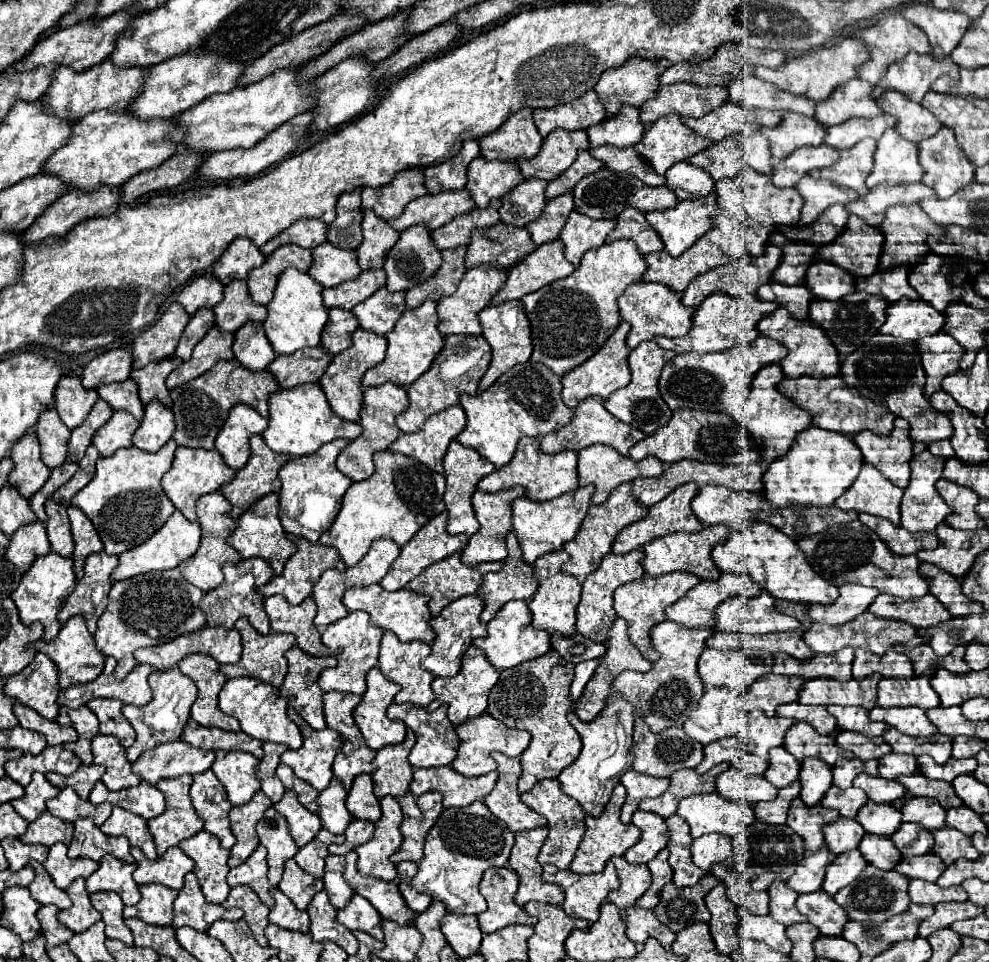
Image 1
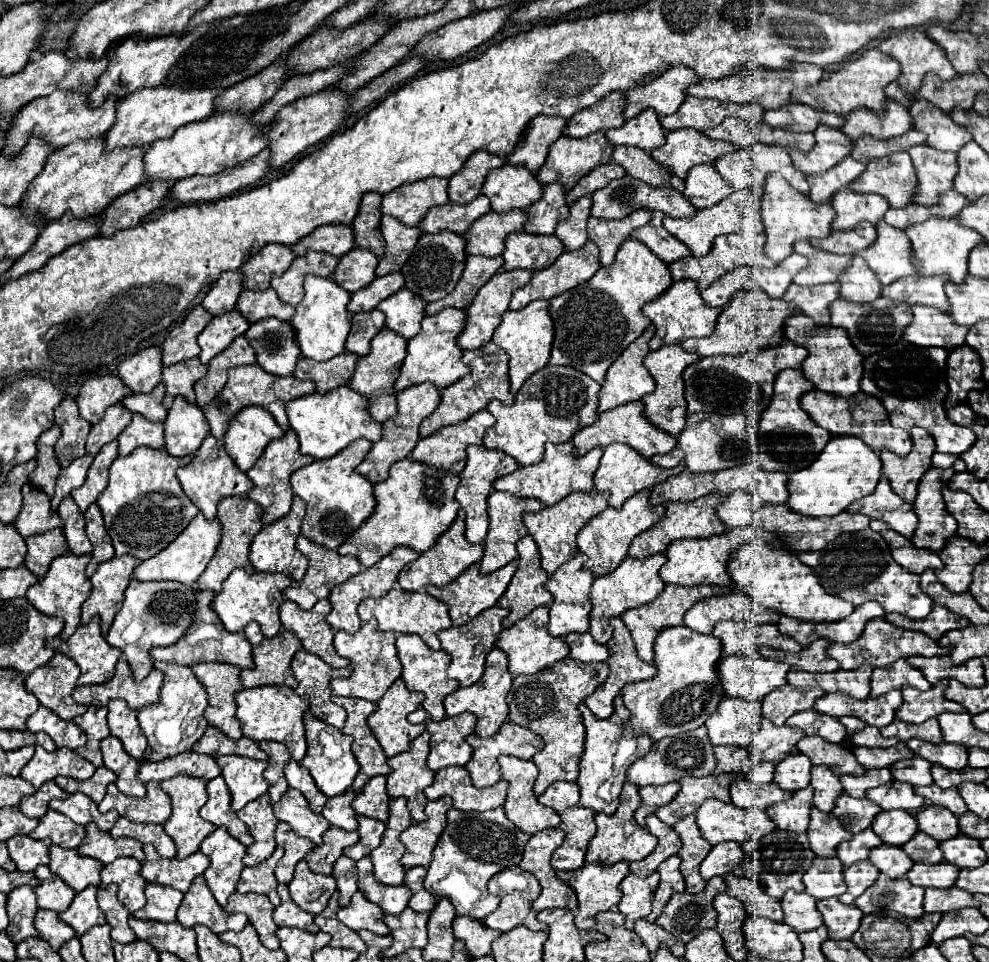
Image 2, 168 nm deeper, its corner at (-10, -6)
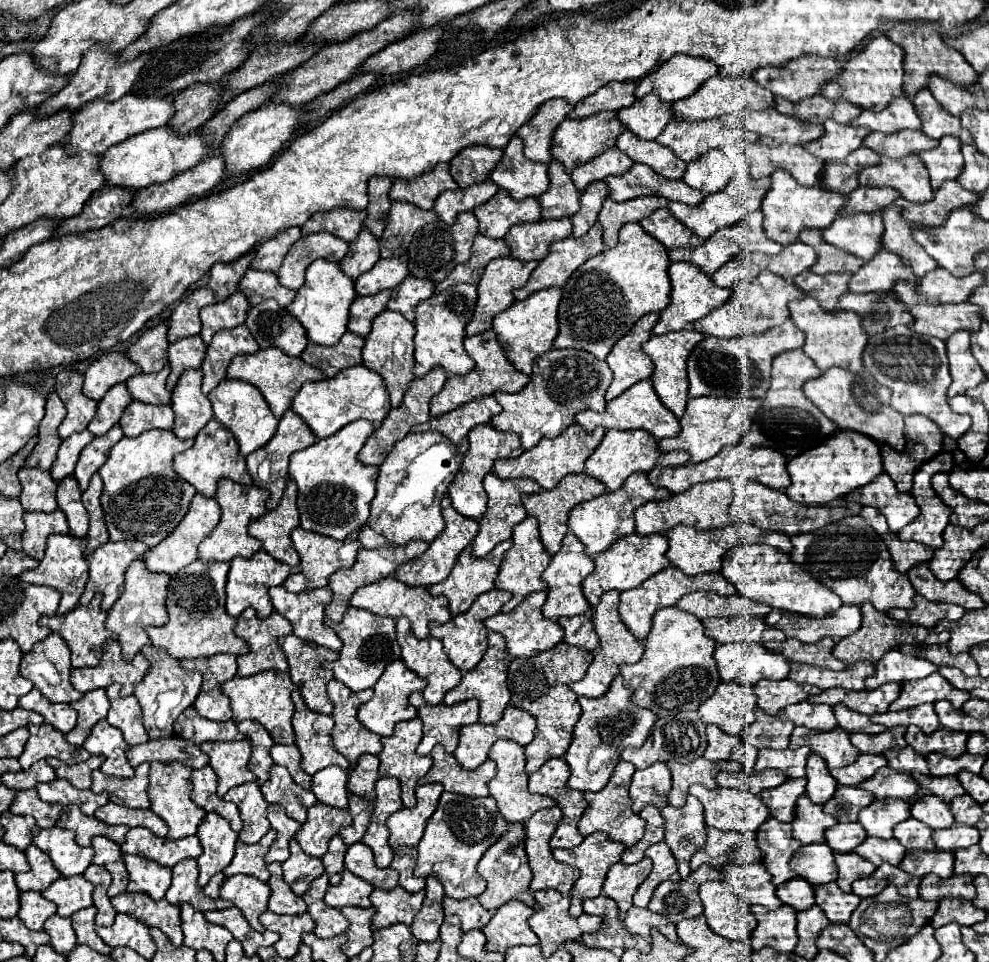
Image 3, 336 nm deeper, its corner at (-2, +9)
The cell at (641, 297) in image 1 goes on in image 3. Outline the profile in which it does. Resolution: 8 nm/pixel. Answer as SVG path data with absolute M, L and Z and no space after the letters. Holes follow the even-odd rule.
M686 261L672 263L668 275L670 275L670 285L672 285L672 289L670 289L670 303L660 313L658 323L652 327L652 335L662 335L666 331L684 329L688 323L694 323L698 319L702 319L704 315L708 315L712 309L720 307L724 301L728 301L728 297L732 293L730 289L716 287L706 273L702 273L696 265L690 265Z

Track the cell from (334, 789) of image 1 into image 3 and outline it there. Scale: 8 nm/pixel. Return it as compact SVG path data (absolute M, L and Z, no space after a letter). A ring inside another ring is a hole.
M326 767L312 775L312 793L324 805L346 809L348 807L348 773L340 767Z

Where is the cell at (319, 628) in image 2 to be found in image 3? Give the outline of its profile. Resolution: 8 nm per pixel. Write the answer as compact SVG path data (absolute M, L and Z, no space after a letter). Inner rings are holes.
M280 585L270 587L268 593L274 609L292 623L294 635L332 651L342 649L342 641L338 639L338 635L328 625L324 625L324 607L332 599L332 591L328 587L296 595Z

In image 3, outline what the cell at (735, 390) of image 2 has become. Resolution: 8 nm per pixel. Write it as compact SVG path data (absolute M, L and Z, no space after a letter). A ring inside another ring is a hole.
M790 319L762 335L752 337L704 337L696 345L686 361L690 397L764 397L770 387L770 363L772 359L788 349L798 349L804 345L804 333Z

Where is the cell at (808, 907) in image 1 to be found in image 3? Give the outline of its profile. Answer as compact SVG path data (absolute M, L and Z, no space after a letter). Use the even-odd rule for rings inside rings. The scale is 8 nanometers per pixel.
M836 883L814 887L816 905L832 923L848 923L852 911L858 907L860 897L854 893L844 893Z

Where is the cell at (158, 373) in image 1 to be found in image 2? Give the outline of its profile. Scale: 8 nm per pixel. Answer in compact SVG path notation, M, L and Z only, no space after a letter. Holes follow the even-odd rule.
M198 358L192 360L184 360L178 362L174 366L166 366L164 368L164 384L166 384L166 398L164 398L164 406L168 408L176 396L184 396L188 402L196 402L194 396L194 384L206 376L208 366L204 366Z

